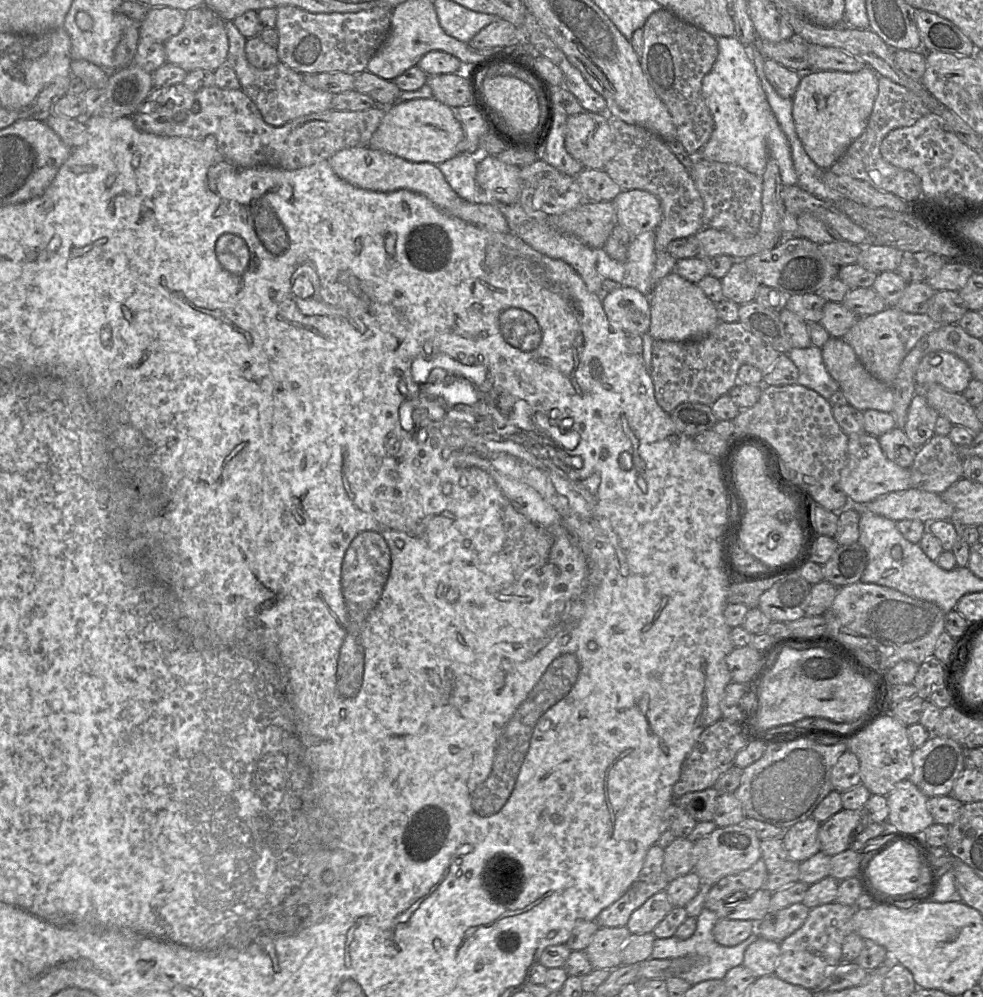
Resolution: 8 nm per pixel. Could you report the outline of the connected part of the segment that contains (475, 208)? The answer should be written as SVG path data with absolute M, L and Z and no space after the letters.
M369 146L342 149L329 158L329 163L338 177L356 187L377 192L410 190L426 196L439 209L468 223L499 233L509 232L507 221L497 207L472 203L461 198L451 188L436 164L411 162Z

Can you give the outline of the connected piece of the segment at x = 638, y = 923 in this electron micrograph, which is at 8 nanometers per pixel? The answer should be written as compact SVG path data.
M660 891L631 914L626 927L631 934L651 933L672 908L666 891Z

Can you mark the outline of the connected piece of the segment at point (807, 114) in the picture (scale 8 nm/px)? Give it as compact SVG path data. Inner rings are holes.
M870 67L858 72L808 71L801 76L792 98L794 127L810 159L827 170L865 131L878 94L880 76Z

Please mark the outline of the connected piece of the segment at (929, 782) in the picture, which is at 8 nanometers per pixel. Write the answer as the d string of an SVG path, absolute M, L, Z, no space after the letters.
M931 734L928 740L918 748L914 748L912 753L913 771L909 780L916 785L927 797L943 796L952 794L955 780L964 770L963 762L964 747L952 739Z

